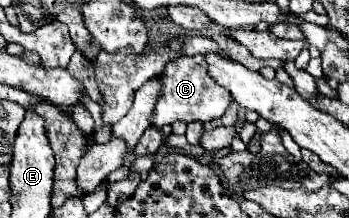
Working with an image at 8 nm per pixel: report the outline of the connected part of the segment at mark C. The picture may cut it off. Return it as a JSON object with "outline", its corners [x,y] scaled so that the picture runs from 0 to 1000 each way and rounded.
{"outline":[[[553,252],[553,261],[513,261],[496,271],[473,298],[473,326],[461,335],[461,381],[467,381],[467,427],[450,463],[444,518],[433,537],[433,564],[450,583],[467,583],[496,555],[605,555],[605,546],[633,546],[639,518],[662,491],[668,454],[650,436],[645,399],[628,399],[605,344],[593,344],[593,280],[582,252]]]}

